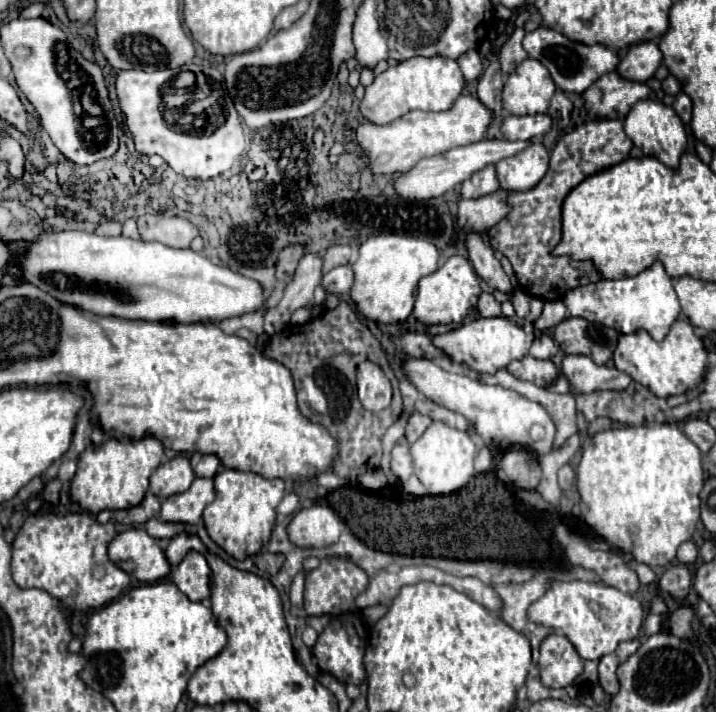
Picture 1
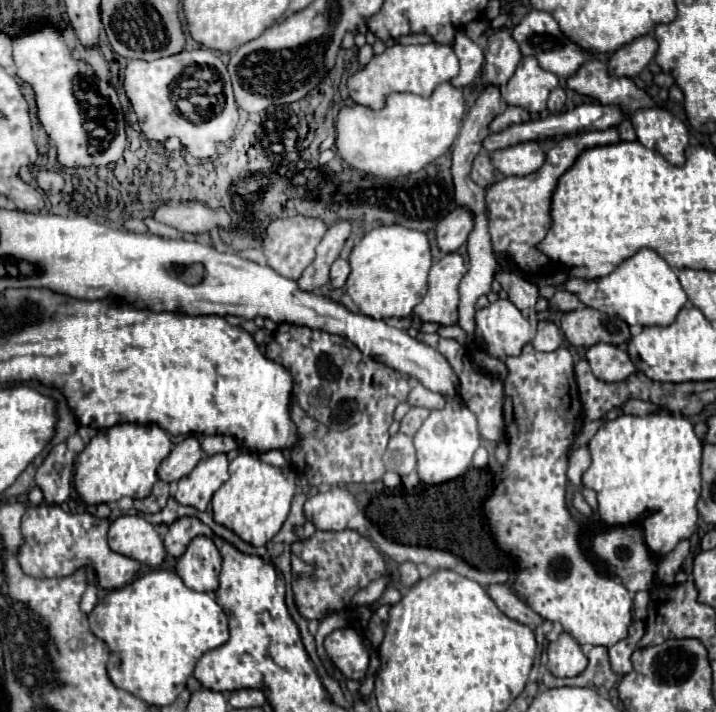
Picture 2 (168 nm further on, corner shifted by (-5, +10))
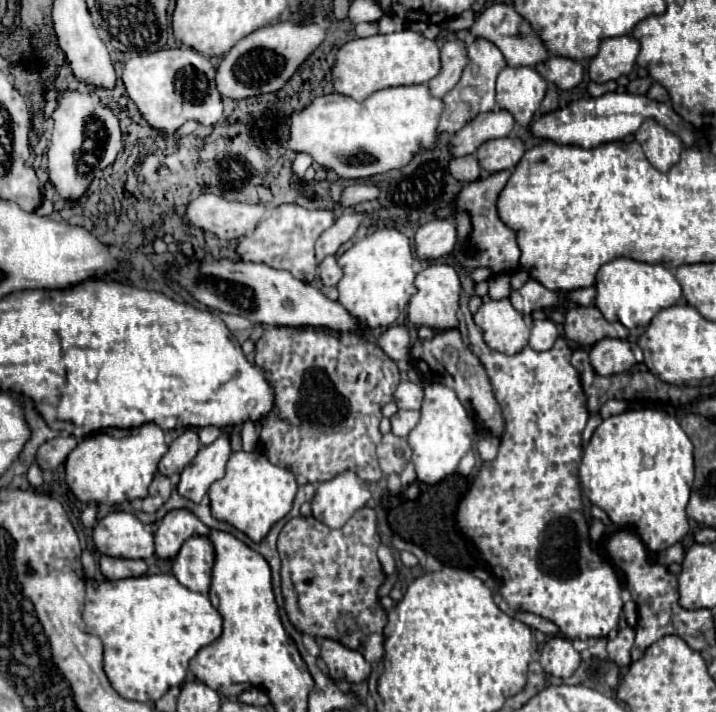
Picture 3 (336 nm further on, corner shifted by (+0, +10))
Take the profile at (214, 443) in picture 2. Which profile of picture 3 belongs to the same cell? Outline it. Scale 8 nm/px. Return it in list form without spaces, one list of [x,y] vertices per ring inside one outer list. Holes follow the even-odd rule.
[[[207,426],[207,428],[201,428],[201,430],[199,430],[199,440],[201,440],[201,444],[203,444],[203,446],[207,446],[207,444],[215,442],[221,434],[223,434],[223,430],[221,430],[221,428]]]

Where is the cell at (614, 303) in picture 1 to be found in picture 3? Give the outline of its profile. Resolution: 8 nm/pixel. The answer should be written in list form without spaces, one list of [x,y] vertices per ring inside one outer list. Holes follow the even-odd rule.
[[[623,256],[601,266],[595,288],[595,306],[601,310],[601,314],[607,318],[607,322],[621,322],[625,328],[631,328],[631,320],[635,326],[649,326],[655,314],[677,304],[681,298],[681,286],[671,270],[661,264],[639,262]]]

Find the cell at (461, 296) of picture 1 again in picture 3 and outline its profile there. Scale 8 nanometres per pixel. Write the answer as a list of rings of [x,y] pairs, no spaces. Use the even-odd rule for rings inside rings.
[[[431,264],[415,278],[417,294],[411,296],[409,302],[409,320],[419,326],[429,326],[433,330],[449,330],[457,328],[457,308],[459,308],[459,294],[461,294],[461,282],[459,274],[451,264]]]

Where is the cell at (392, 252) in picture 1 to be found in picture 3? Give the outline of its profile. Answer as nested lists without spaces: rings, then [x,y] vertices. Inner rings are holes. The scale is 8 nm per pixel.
[[[383,228],[365,236],[339,258],[343,270],[343,278],[337,284],[339,302],[369,328],[391,326],[407,308],[409,298],[417,292],[413,262],[411,242],[397,228]]]

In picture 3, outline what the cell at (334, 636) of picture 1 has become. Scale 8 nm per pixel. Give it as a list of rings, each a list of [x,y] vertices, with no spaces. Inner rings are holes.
[[[323,638],[319,640],[321,660],[327,664],[327,672],[333,680],[347,680],[349,684],[357,684],[365,680],[371,672],[371,664],[365,658],[337,640]]]

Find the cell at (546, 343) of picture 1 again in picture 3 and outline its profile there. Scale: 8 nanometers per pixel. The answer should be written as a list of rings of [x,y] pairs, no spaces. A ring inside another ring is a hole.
[[[551,319],[535,320],[531,326],[529,346],[533,350],[549,350],[555,344],[557,336],[559,336],[557,326],[551,322]]]

